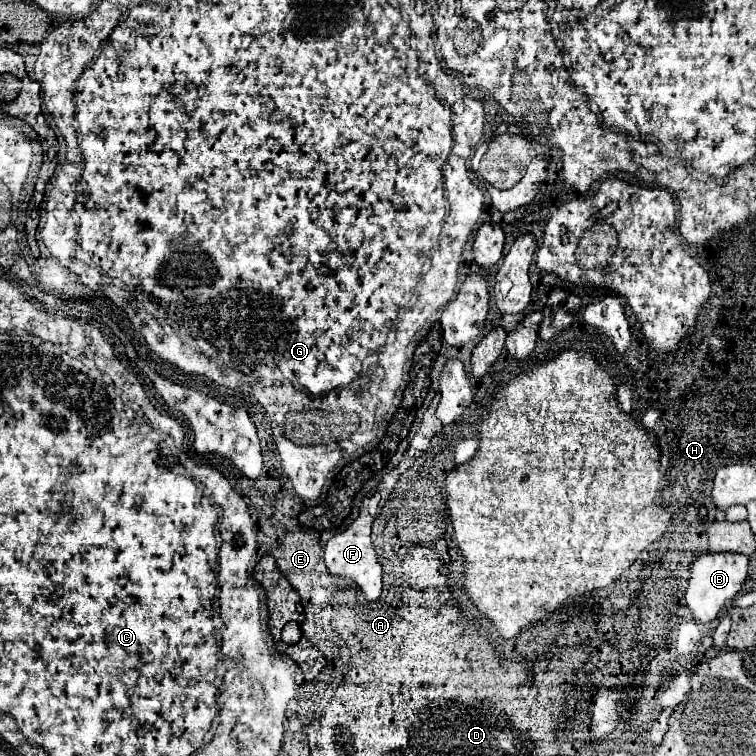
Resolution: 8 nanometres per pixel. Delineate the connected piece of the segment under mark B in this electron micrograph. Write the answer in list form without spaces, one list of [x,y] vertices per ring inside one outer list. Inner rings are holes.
[[[722,552],[722,554],[702,554],[694,558],[690,564],[690,584],[684,594],[688,608],[692,610],[692,616],[698,622],[712,622],[718,618],[718,612],[738,596],[742,590],[742,584],[746,580],[746,570],[748,570],[748,556],[744,554],[732,554],[732,552]]]

